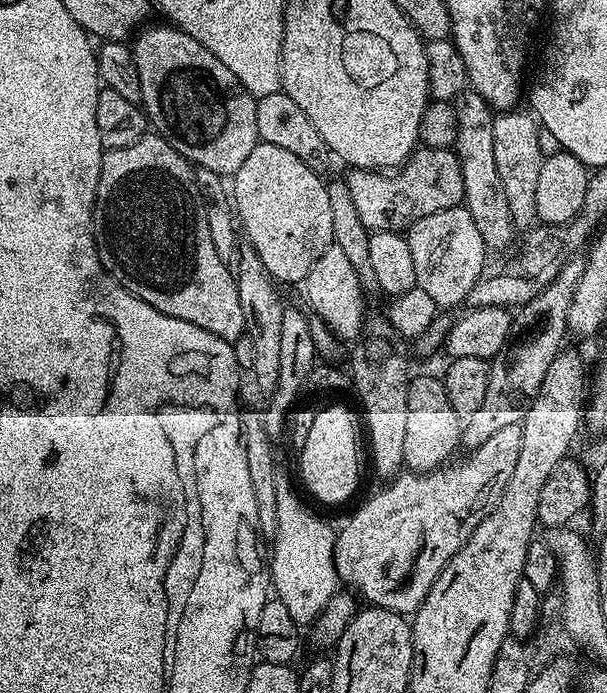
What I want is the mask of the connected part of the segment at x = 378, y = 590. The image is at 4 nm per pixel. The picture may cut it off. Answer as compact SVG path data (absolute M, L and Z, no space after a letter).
M521 425L505 426L488 441L482 442L482 446L471 449L461 464L453 463L425 473L404 470L399 476L389 479L385 483L388 485L381 492L374 493L345 522L344 529L339 529L336 537L336 572L340 576L340 584L361 597L364 595L368 599L365 601L373 608L415 614L450 558L454 558L454 554L462 550L476 527L487 518L490 510L494 510L494 506L498 506L498 498L502 498L506 482L510 482L510 474L514 474L521 446Z

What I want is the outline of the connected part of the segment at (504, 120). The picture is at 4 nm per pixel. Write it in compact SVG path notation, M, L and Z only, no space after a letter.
M504 110L494 119L494 163L502 178L502 190L506 190L506 202L510 206L512 221L517 229L524 230L536 220L534 190L538 190L538 170L542 170L545 156L538 146L541 127L536 117L531 111L520 111Z

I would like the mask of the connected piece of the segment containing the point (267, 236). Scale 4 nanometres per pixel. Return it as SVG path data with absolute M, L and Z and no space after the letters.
M258 142L246 162L237 170L230 180L230 196L234 201L234 211L238 217L239 227L246 235L247 243L262 258L262 266L268 271L273 281L284 284L299 285L310 274L310 266L322 258L327 248L333 247L334 221L330 210L330 194L328 185L315 172L297 158L290 154L290 150L282 150L282 146L270 146Z

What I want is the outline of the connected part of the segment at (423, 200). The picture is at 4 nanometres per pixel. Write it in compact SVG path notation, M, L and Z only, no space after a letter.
M420 146L408 157L403 166L395 170L353 168L347 174L349 176L346 176L346 183L350 190L350 198L358 210L358 218L362 218L362 226L366 226L369 233L399 232L404 234L414 226L414 222L418 222L418 218L426 218L426 214L438 214L438 210L461 207L464 202L462 166L452 148Z

